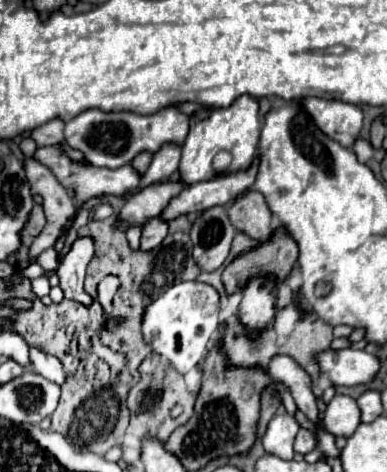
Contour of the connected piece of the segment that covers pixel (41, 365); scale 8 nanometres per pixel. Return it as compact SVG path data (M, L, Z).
M32 348L30 360L32 360L32 370L38 372L40 376L44 376L50 382L56 382L60 386L62 386L62 382L66 382L66 372L64 372L64 366L58 358L48 356L48 354L40 352L38 348Z

